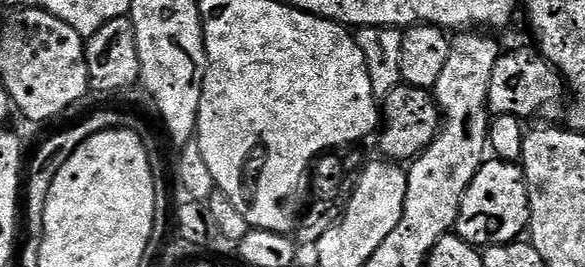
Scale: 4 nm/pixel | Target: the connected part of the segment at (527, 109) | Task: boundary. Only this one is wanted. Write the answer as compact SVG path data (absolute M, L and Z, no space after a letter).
M536 47L513 48L502 51L495 62L495 70L491 74L491 90L489 91L489 111L493 116L511 114L528 118L536 112L553 104L563 92L563 77Z

